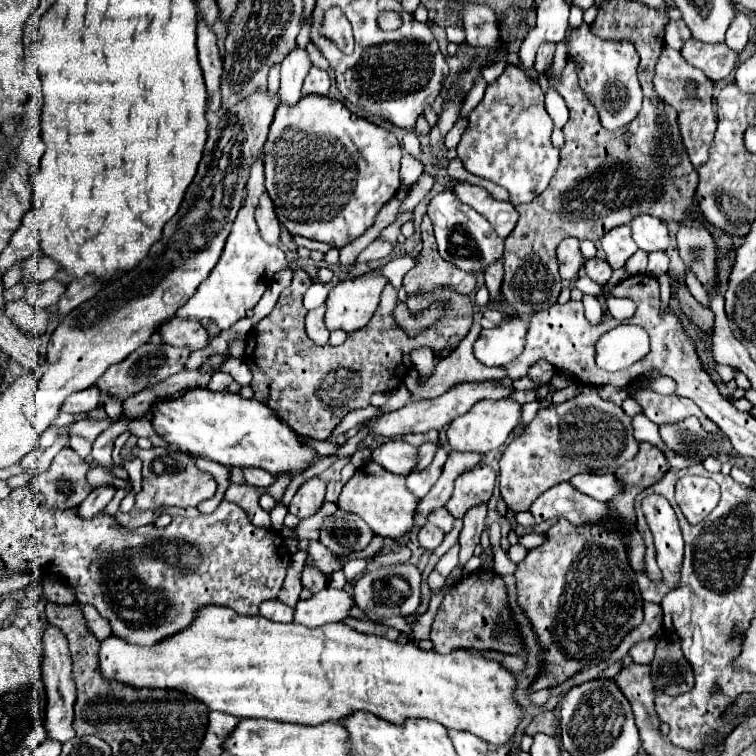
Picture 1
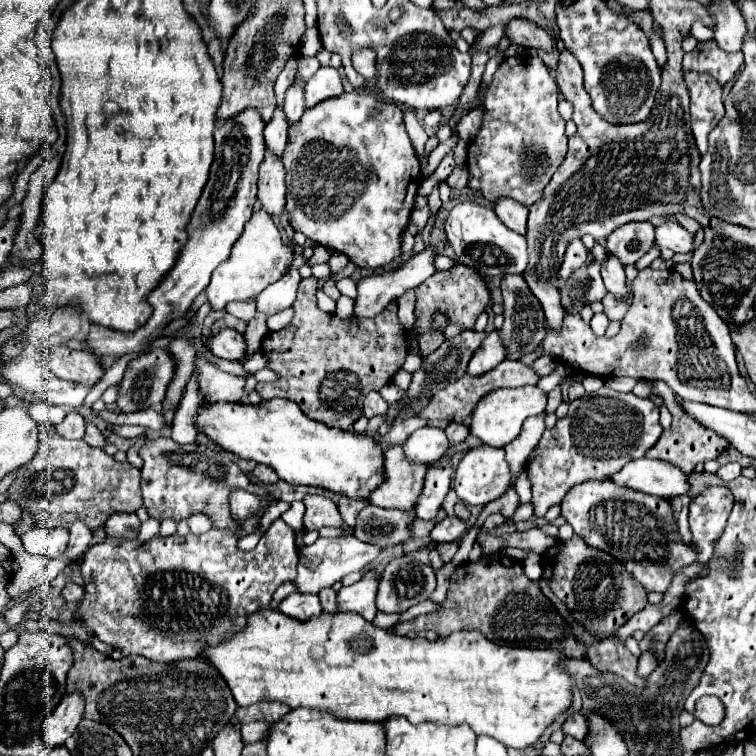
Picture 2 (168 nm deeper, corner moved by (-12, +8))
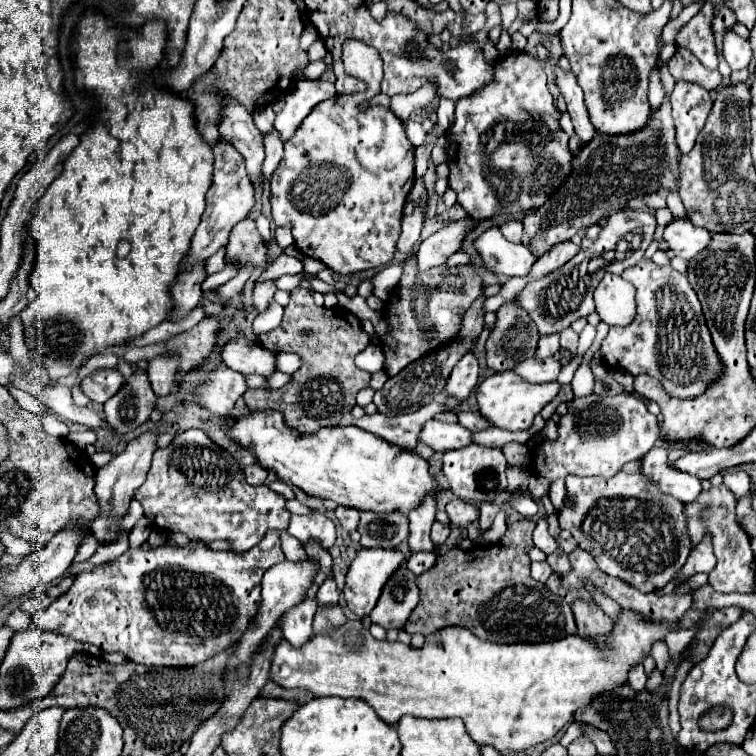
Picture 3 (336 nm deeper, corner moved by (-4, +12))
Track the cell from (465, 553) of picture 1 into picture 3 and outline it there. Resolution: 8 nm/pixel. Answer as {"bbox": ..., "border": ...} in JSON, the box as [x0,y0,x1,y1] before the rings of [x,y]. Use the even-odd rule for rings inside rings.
{"bbox":[478,502,500,530],"border":[[[492,502],[480,504],[480,520],[478,520],[478,522],[480,522],[480,528],[482,528],[482,530],[488,530],[488,528],[492,526],[498,510],[500,510],[500,506],[496,506],[496,504],[492,504]]]}

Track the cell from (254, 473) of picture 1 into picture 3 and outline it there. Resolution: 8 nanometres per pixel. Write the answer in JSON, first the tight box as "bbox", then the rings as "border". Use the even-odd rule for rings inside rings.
{"bbox":[244,464,268,486],"border":[[[252,464],[252,466],[246,466],[246,468],[244,468],[244,476],[246,476],[246,482],[248,482],[248,484],[260,486],[260,484],[264,484],[268,472],[266,472],[266,468],[262,468],[260,464]]]}

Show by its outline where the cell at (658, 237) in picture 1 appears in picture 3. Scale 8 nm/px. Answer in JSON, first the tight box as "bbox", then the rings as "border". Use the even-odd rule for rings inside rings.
{"bbox":[664,220,712,260],"border":[[[678,220],[666,226],[664,240],[670,244],[670,250],[674,250],[676,256],[692,260],[698,252],[710,246],[712,234],[706,228],[694,226],[690,220]]]}

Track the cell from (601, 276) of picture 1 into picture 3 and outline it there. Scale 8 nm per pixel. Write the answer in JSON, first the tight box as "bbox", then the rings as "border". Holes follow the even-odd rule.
{"bbox":[594,276,636,326],"border":[[[604,276],[594,290],[596,312],[608,326],[628,326],[636,316],[634,286],[620,276]]]}

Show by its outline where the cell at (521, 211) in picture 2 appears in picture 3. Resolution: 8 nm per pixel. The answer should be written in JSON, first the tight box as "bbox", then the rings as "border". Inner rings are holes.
{"bbox":[500,222,522,244],"border":[[[506,222],[502,224],[500,228],[502,236],[514,244],[520,244],[520,238],[522,238],[522,224],[520,222]]]}

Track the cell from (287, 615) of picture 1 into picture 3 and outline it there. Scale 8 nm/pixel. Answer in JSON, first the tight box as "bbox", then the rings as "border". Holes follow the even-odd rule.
{"bbox":[280,600,316,648],"border":[[[304,600],[280,618],[280,624],[284,624],[282,636],[292,648],[300,648],[314,636],[312,632],[314,614],[316,614],[316,600]]]}

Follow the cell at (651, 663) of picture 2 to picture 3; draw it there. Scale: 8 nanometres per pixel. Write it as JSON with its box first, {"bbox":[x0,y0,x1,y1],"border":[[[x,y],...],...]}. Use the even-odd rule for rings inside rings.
{"bbox":[628,666,646,694],"border":[[[640,666],[640,668],[634,668],[634,670],[630,672],[628,686],[630,686],[636,694],[644,690],[644,686],[646,686],[646,674],[644,674],[644,668],[642,668],[642,666]]]}

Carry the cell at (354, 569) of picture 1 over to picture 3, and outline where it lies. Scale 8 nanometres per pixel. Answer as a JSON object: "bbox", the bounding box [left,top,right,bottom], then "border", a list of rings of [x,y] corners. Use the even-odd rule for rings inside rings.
{"bbox":[316,580,338,608],"border":[[[328,580],[328,584],[320,586],[320,592],[316,594],[316,602],[318,602],[318,608],[326,608],[326,606],[334,606],[338,604],[338,588],[336,588],[336,582],[334,580]]]}

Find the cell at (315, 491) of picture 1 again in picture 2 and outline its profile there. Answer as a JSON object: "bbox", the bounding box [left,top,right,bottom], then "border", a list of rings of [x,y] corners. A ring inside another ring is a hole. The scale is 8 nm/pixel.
{"bbox":[304,494,344,530],"border":[[[306,494],[304,506],[306,506],[306,514],[304,514],[304,528],[306,530],[320,530],[322,526],[340,528],[344,524],[336,504],[328,496]]]}

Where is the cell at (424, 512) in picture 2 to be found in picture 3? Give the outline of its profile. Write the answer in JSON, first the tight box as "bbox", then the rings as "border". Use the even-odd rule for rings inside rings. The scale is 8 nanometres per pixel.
{"bbox":[408,496,438,552],"border":[[[428,496],[420,508],[410,512],[410,536],[408,546],[412,552],[436,552],[438,546],[430,540],[430,526],[436,514],[436,498]]]}

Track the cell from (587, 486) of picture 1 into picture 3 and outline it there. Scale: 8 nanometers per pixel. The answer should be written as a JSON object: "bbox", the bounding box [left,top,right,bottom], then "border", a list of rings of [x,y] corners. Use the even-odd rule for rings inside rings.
{"bbox":[642,444,702,504],"border":[[[662,444],[652,448],[652,452],[648,452],[648,456],[642,458],[642,462],[644,462],[642,464],[644,476],[648,474],[650,480],[654,480],[654,484],[660,486],[664,494],[674,496],[684,504],[694,502],[700,496],[702,492],[700,480],[692,474],[676,472],[674,468],[670,468],[668,458],[666,458],[666,448]]]}

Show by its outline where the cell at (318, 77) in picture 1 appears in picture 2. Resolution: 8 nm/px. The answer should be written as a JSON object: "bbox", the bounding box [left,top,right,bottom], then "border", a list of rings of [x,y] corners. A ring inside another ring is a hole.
{"bbox":[306,68,342,106],"border":[[[320,68],[306,84],[306,106],[314,106],[326,98],[342,94],[342,80],[336,68]]]}

